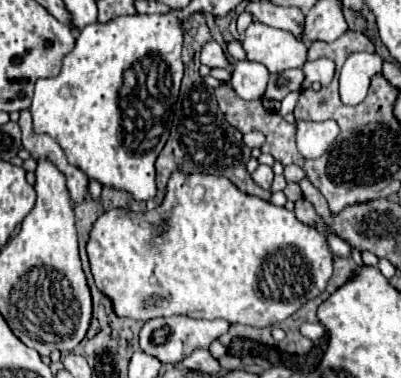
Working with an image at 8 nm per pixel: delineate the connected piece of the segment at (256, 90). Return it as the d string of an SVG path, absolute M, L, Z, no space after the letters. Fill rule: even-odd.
M240 60L234 62L232 74L230 74L230 86L232 90L244 98L244 100L258 100L262 98L262 90L266 90L270 72L260 62Z

